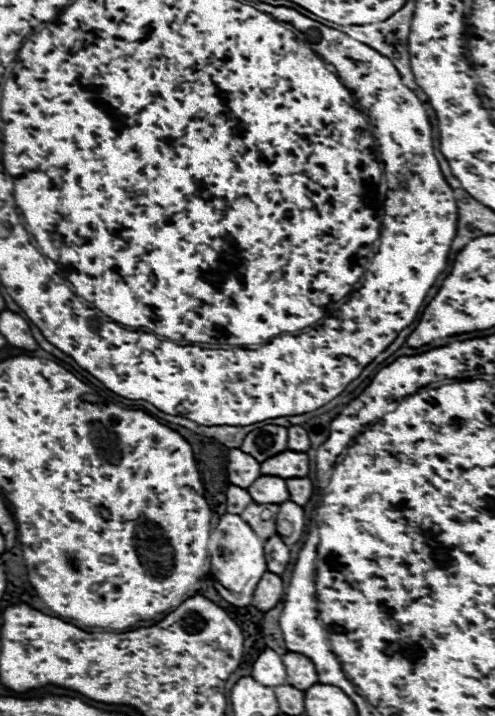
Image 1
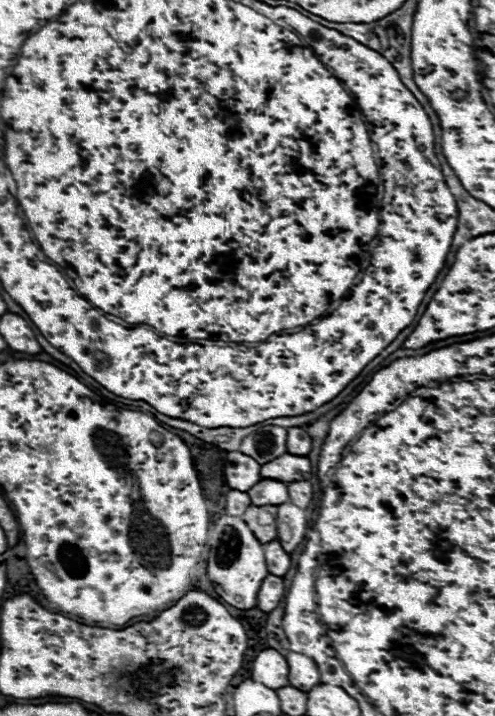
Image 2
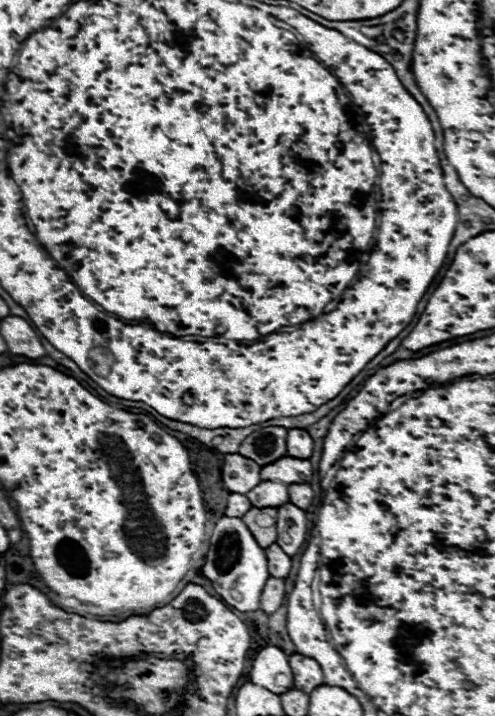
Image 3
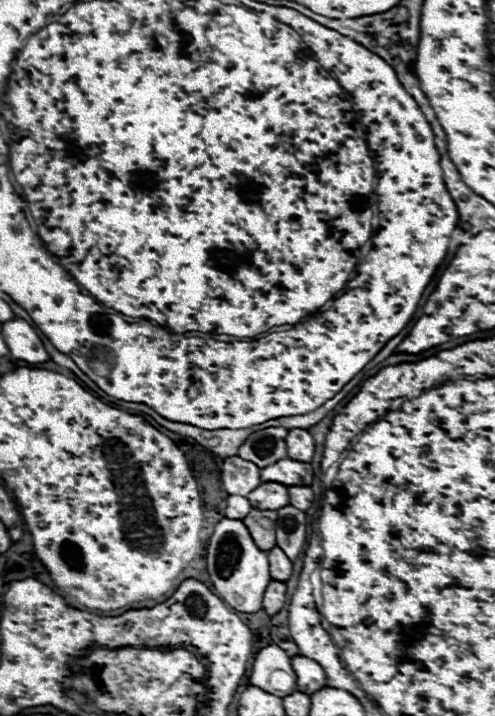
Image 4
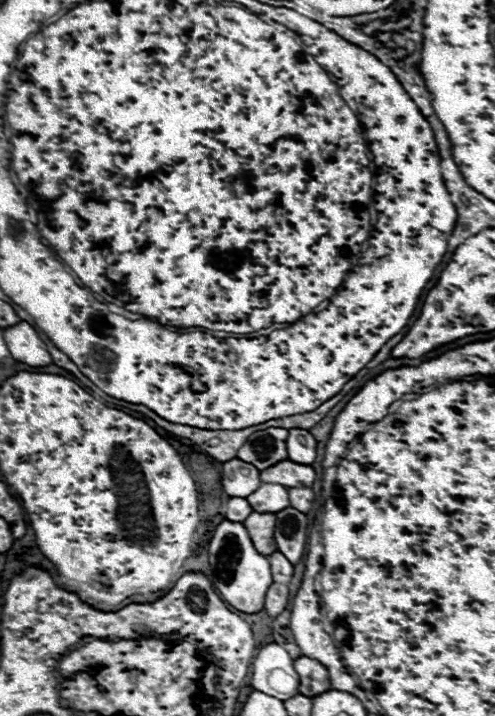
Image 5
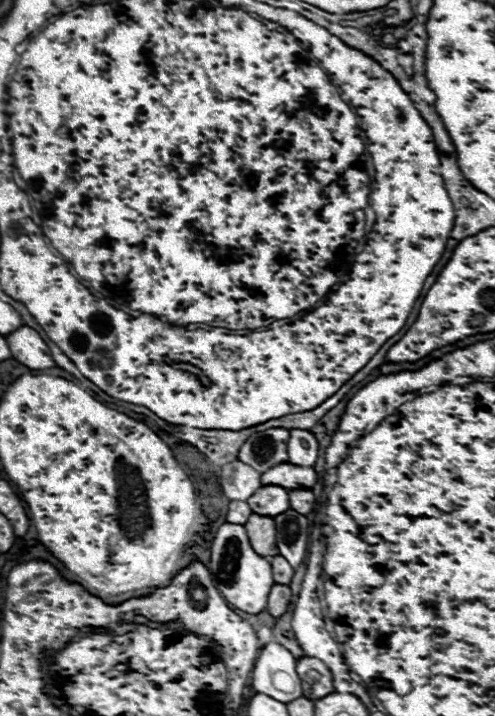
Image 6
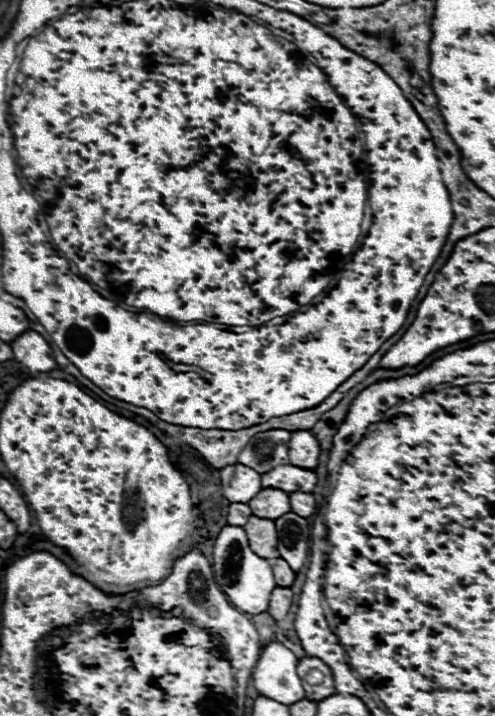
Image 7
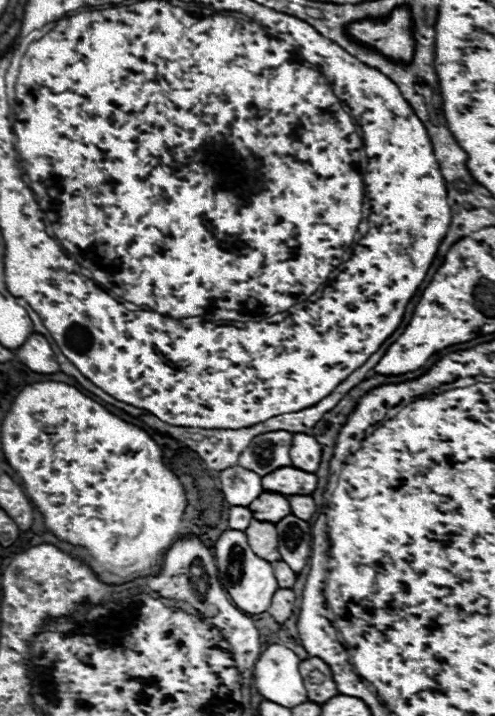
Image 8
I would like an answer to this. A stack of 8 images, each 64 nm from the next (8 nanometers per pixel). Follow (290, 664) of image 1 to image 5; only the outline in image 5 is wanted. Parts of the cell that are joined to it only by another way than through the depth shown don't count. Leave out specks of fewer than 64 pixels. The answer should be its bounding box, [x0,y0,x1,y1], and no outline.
[294,656,330,698]

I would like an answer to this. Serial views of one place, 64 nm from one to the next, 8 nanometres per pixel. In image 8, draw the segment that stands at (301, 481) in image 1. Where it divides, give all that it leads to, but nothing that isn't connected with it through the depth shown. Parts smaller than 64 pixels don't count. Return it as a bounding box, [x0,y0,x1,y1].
[290,496,316,520]

